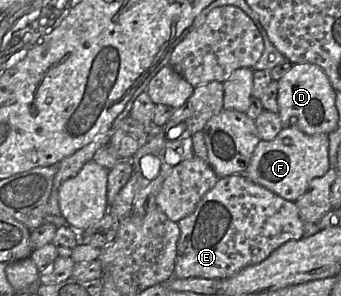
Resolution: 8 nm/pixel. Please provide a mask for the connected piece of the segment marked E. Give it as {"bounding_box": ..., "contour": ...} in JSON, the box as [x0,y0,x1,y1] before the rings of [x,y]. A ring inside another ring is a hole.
{"bounding_box":[174,174,304,278],"contour":[[[243,174],[219,177],[214,187],[201,198],[194,211],[178,221],[180,238],[177,244],[174,277],[230,278],[244,268],[260,263],[284,243],[301,239],[304,224],[296,203],[250,181]]]}

